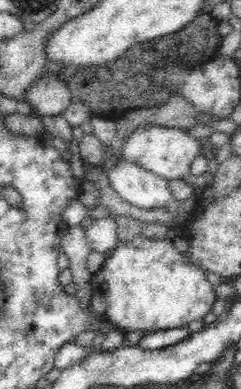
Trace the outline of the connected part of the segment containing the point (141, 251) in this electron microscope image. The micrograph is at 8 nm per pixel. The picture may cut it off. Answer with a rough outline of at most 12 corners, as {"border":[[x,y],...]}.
{"border":[[140,234],[92,274],[124,334],[187,327],[217,300],[170,241]]}

